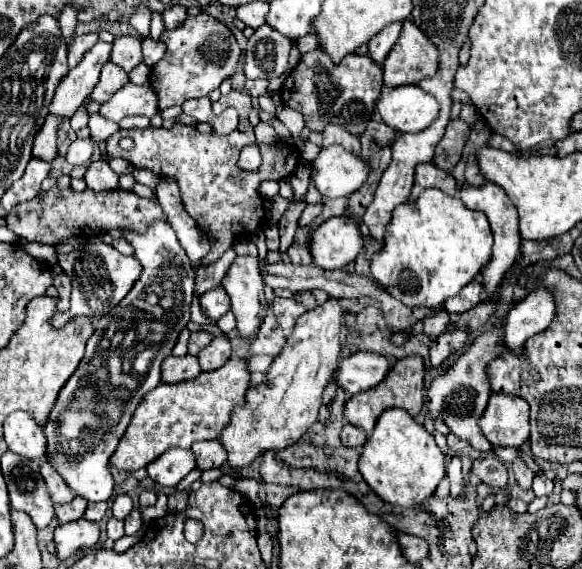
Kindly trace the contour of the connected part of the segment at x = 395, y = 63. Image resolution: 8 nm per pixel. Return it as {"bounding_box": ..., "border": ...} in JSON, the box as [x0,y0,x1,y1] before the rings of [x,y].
{"bounding_box":[384,18,438,88],"border":[[[408,18],[402,22],[398,42],[384,62],[384,84],[388,88],[418,84],[420,78],[434,74],[438,68],[438,50],[426,34]]]}

